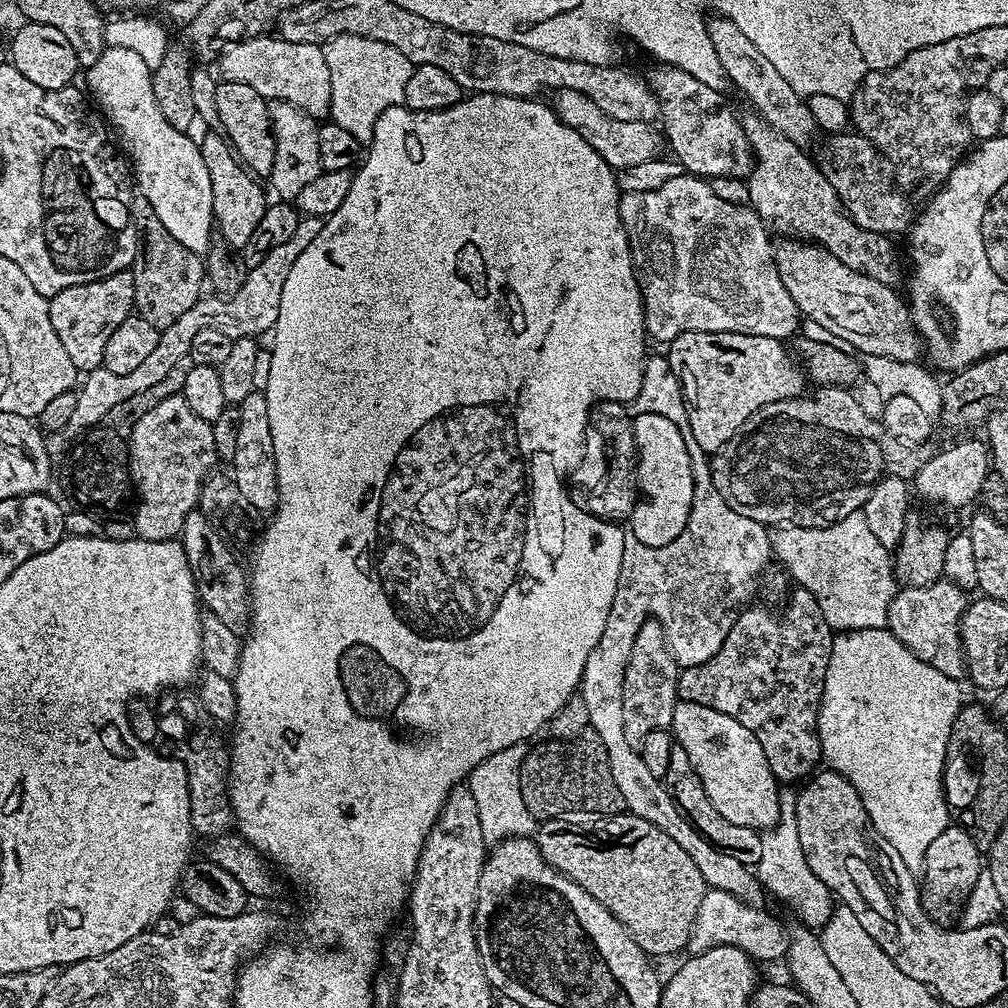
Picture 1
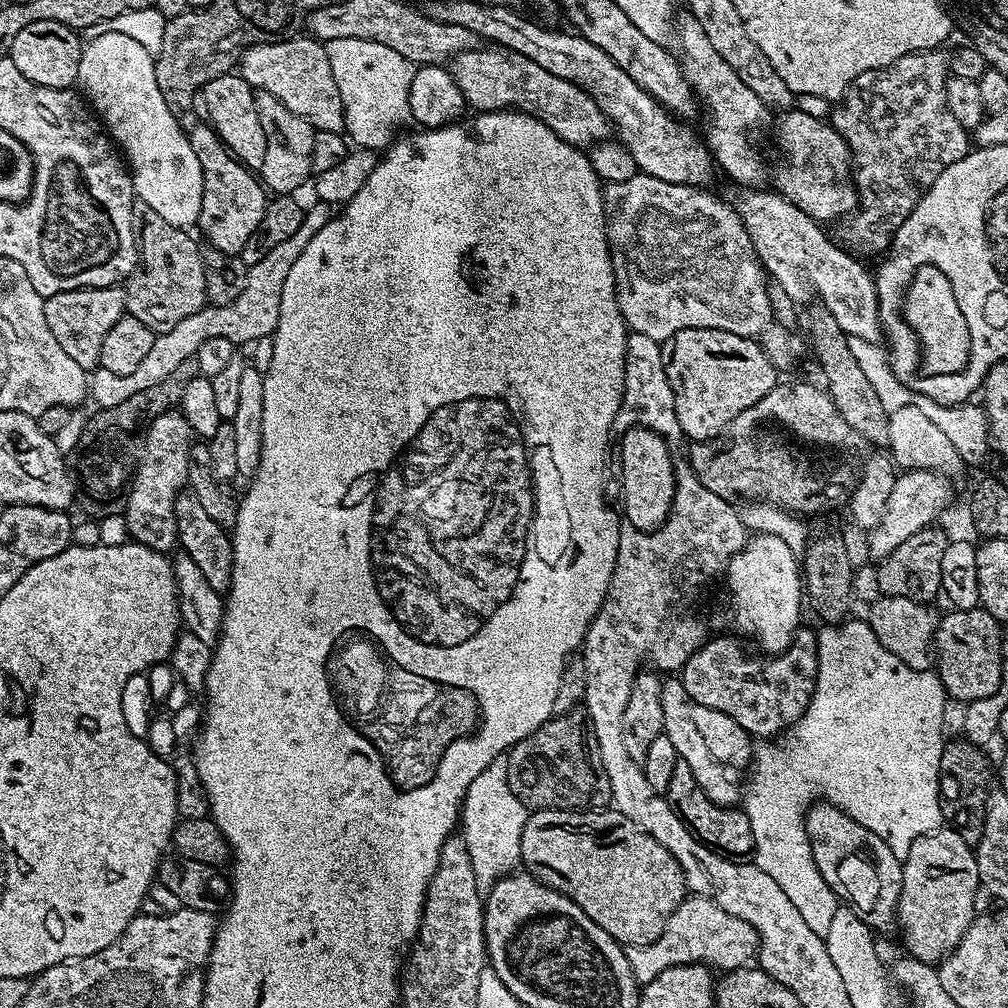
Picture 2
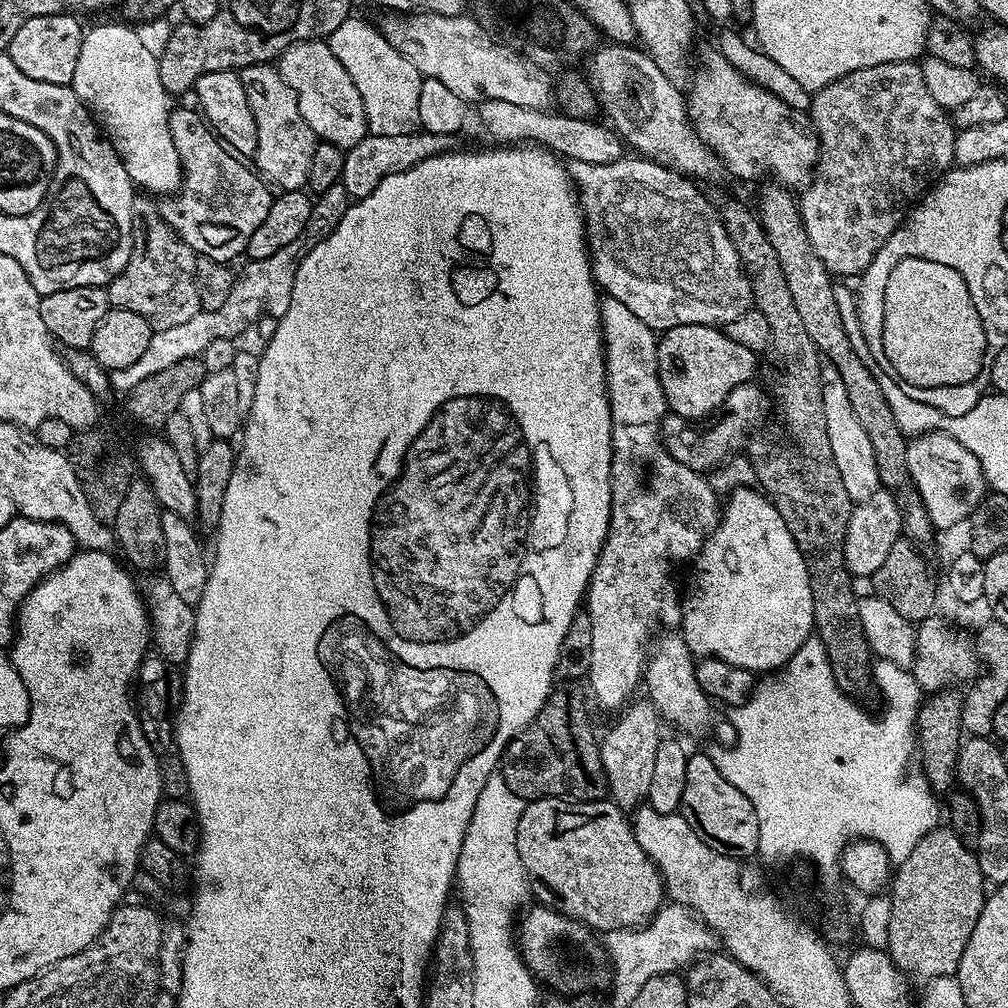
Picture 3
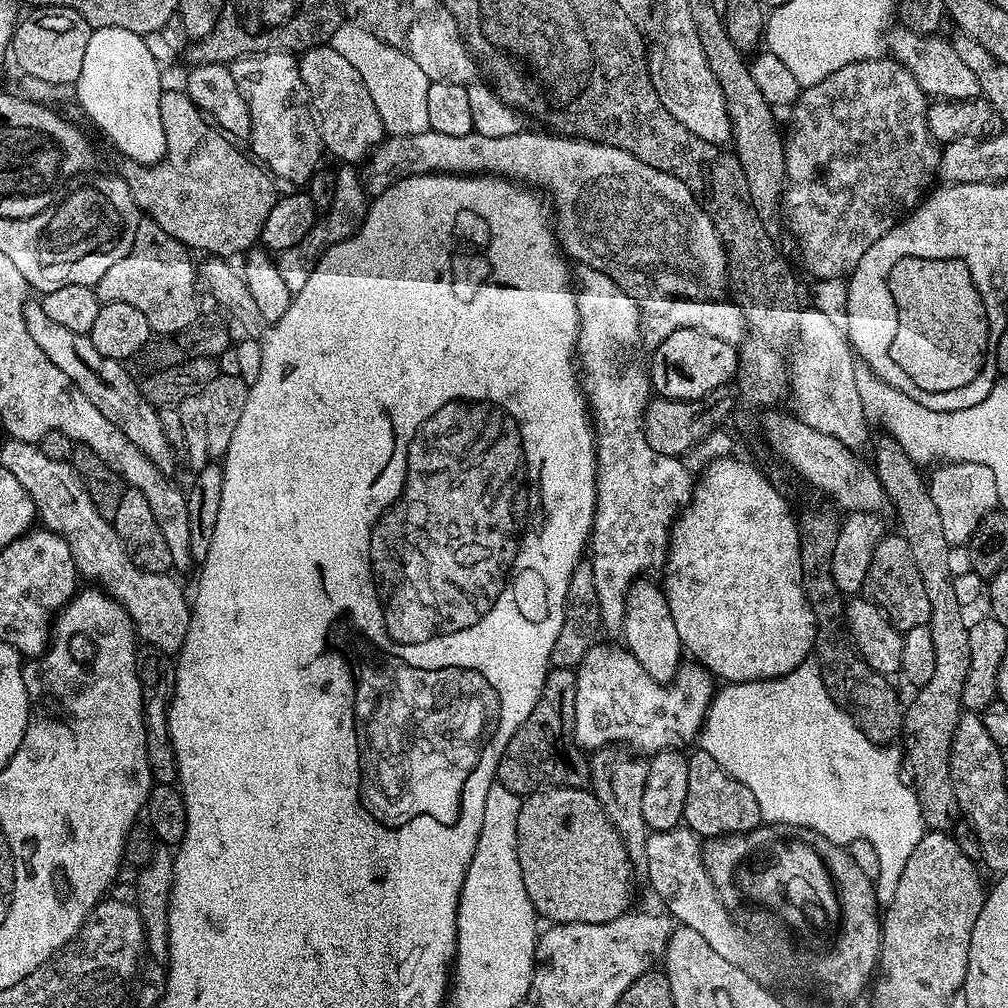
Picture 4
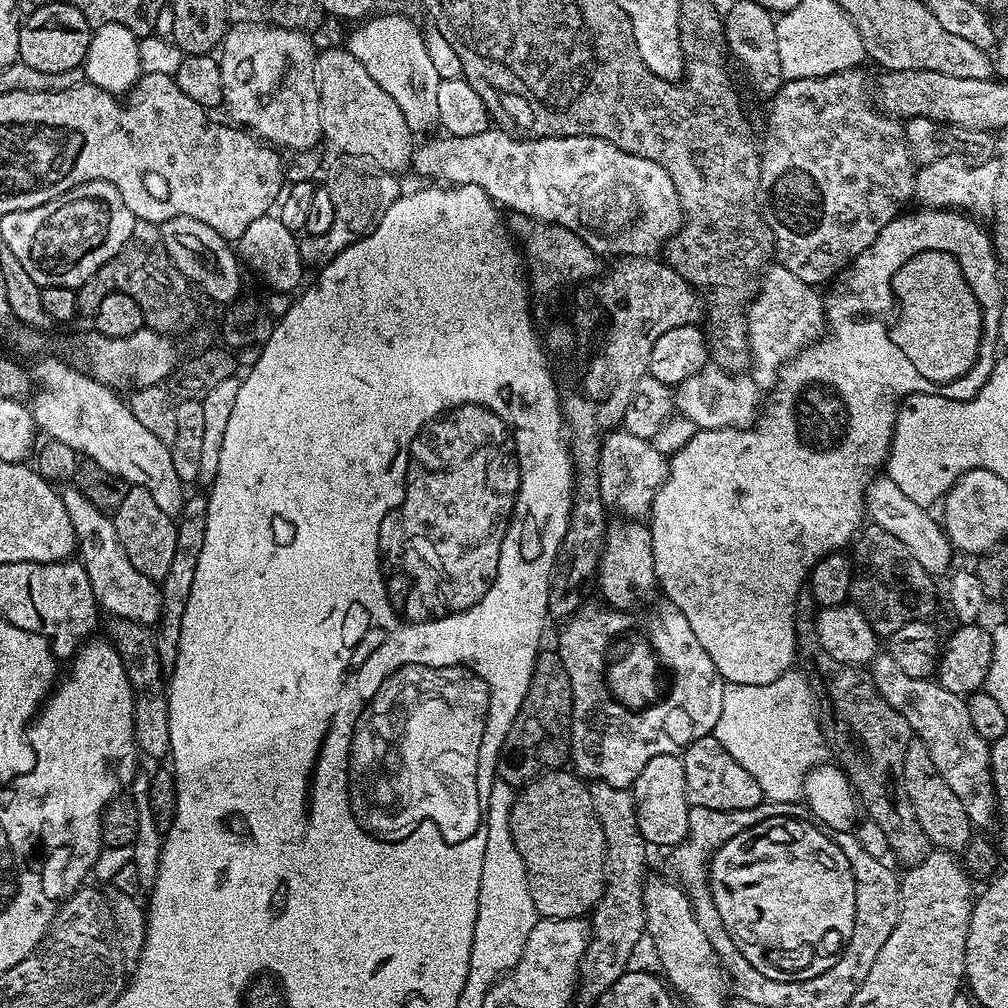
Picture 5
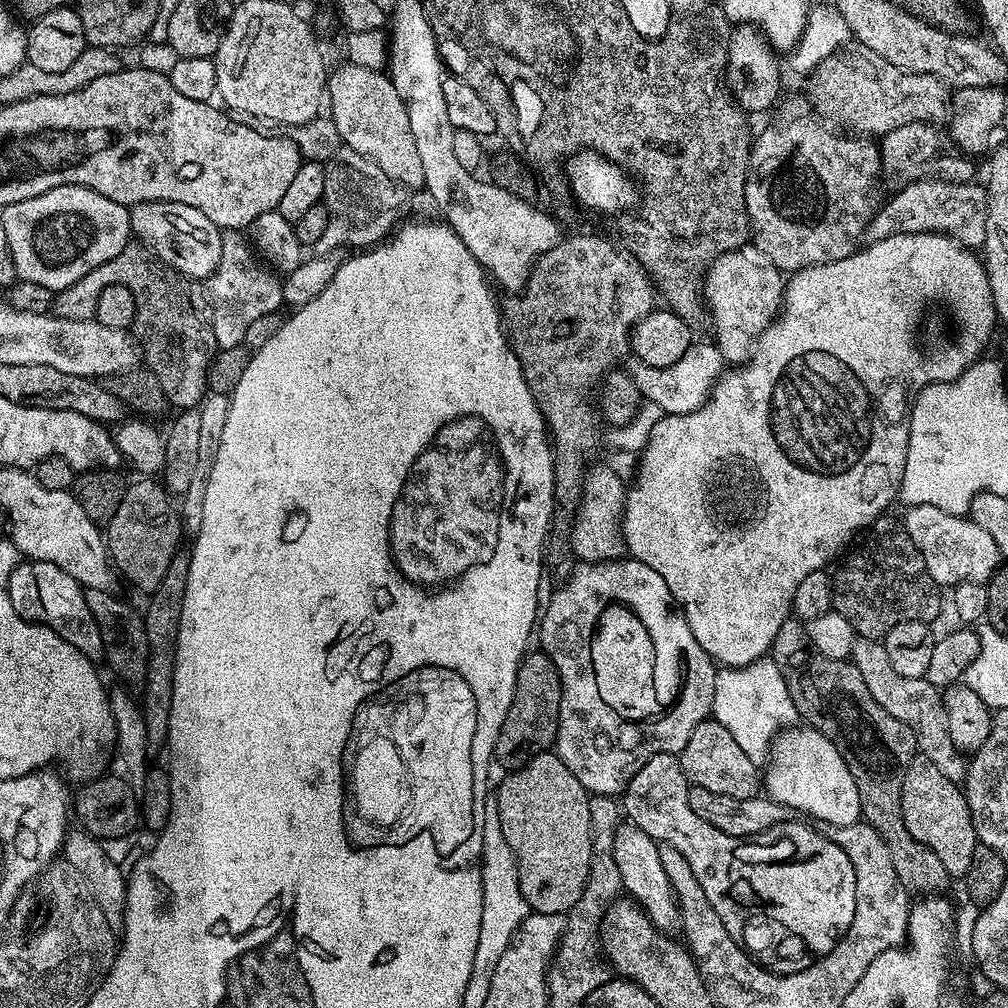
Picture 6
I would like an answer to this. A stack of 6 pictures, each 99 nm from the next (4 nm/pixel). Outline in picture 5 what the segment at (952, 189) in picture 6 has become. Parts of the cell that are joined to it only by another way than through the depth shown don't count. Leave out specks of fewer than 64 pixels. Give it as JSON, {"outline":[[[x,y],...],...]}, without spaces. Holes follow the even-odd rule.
{"outline":[[[961,156],[938,158],[929,164],[921,164],[916,169],[915,199],[921,200],[924,208],[946,208],[959,210],[973,218],[994,217],[994,194],[998,194],[998,174],[1000,173],[999,159],[991,160],[985,164],[968,164]]]}

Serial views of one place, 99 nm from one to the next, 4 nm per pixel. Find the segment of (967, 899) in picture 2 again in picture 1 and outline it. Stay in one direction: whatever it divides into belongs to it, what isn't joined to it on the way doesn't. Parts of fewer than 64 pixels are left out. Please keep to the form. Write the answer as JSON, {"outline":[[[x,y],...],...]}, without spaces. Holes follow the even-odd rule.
{"outline":[[[950,824],[946,830],[938,834],[934,841],[930,842],[924,855],[922,869],[922,891],[920,903],[924,905],[924,911],[935,921],[943,921],[943,916],[948,916],[952,911],[957,911],[958,906],[963,905],[969,896],[977,891],[982,878],[982,850],[973,842],[967,831],[958,824]]]}

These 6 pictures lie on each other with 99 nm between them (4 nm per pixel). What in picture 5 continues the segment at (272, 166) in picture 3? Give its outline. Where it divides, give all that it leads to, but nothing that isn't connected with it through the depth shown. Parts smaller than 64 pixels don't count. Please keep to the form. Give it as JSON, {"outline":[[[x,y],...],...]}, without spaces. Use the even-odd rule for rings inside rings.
{"outline":[[[236,24],[229,27],[218,52],[222,70],[224,104],[232,111],[231,119],[239,127],[255,134],[277,149],[289,148],[289,153],[315,149],[321,143],[320,86],[316,82],[318,48],[312,45],[313,37],[293,28],[273,28],[271,24]]]}

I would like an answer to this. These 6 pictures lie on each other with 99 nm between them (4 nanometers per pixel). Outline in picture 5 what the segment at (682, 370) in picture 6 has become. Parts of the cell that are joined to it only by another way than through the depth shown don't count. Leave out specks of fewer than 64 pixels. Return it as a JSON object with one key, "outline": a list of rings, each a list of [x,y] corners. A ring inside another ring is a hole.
{"outline":[[[706,366],[698,374],[686,378],[674,392],[674,404],[680,412],[696,424],[697,429],[750,428],[758,416],[762,404],[762,392],[744,374],[724,372],[715,366]]]}

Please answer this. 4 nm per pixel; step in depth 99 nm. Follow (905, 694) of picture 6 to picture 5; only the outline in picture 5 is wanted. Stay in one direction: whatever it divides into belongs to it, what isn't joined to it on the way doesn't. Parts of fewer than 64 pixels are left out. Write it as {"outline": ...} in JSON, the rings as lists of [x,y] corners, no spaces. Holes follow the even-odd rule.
{"outline":[[[878,654],[870,665],[870,675],[878,694],[906,718],[912,727],[915,739],[926,746],[934,767],[946,786],[954,790],[958,802],[966,810],[973,829],[988,830],[991,824],[998,820],[998,801],[996,798],[996,785],[992,779],[992,749],[989,741],[974,730],[974,722],[970,722],[967,699],[963,695],[956,695],[938,684],[935,679],[910,678],[886,654]]]}

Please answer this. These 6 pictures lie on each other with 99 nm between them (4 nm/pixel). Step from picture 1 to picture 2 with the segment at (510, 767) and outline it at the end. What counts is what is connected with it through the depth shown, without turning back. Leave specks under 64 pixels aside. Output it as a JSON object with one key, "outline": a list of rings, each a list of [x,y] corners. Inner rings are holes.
{"outline":[[[507,759],[490,762],[490,766],[470,782],[470,790],[466,790],[462,801],[462,835],[480,889],[490,890],[497,880],[517,871],[521,863],[520,839],[529,815],[529,809],[518,802],[518,794],[510,790]]]}

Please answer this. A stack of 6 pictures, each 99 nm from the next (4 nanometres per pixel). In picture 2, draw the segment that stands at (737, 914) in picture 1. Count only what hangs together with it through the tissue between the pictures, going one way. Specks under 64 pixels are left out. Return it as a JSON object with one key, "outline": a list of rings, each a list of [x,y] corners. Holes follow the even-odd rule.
{"outline":[[[689,894],[683,903],[670,914],[670,922],[666,922],[666,930],[654,943],[641,948],[628,948],[628,961],[636,975],[637,984],[643,986],[650,983],[662,970],[670,966],[683,964],[721,964],[724,970],[747,968],[757,959],[760,950],[760,939],[748,922],[742,918],[734,918],[734,914],[726,914],[718,902],[709,896]]]}

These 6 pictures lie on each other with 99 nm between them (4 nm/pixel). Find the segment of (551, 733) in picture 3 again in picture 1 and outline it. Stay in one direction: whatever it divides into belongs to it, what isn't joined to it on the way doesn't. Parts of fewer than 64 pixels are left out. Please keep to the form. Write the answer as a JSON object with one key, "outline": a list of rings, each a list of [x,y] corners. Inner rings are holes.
{"outline":[[[589,730],[587,732],[582,733],[582,735],[580,736],[574,737],[573,740],[554,740],[554,739],[548,738],[548,739],[545,739],[545,741],[546,741],[545,744],[533,743],[531,745],[531,747],[533,746],[533,748],[529,747],[527,751],[525,751],[524,761],[522,762],[522,766],[520,767],[520,789],[522,790],[522,802],[526,802],[526,810],[530,810],[530,814],[532,815],[533,821],[543,822],[546,820],[558,820],[561,818],[568,818],[568,817],[571,817],[573,814],[576,814],[572,812],[588,812],[584,814],[591,814],[593,817],[603,818],[606,816],[619,816],[621,815],[621,813],[625,811],[624,799],[622,798],[622,790],[618,790],[618,782],[614,782],[614,774],[610,774],[610,758],[606,754],[606,746],[602,746],[602,738],[598,738],[598,734],[596,732]]]}

